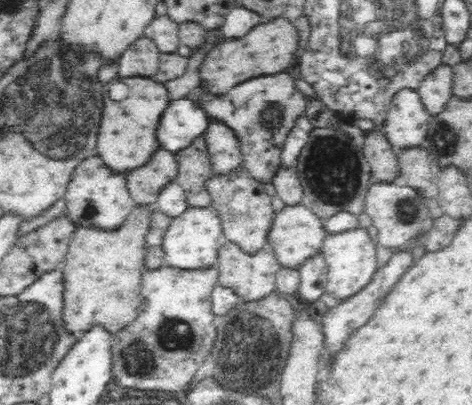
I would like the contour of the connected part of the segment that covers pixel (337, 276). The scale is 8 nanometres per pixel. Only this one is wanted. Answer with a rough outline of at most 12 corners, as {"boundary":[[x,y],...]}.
{"boundary":[[367,229],[328,234],[326,291],[339,302],[378,270]]}

